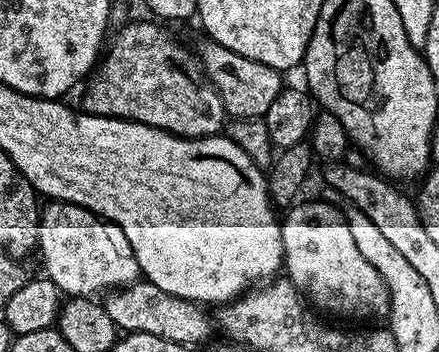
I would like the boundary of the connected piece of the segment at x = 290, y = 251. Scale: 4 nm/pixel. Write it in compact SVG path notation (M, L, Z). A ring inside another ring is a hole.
M300 201L288 213L288 216L283 216L280 224L284 238L283 270L305 300L321 312L329 311L330 314L341 315L344 319L376 319L379 315L387 316L389 314L388 287L384 284L378 270L362 257L349 220L345 217L343 219L328 203Z

